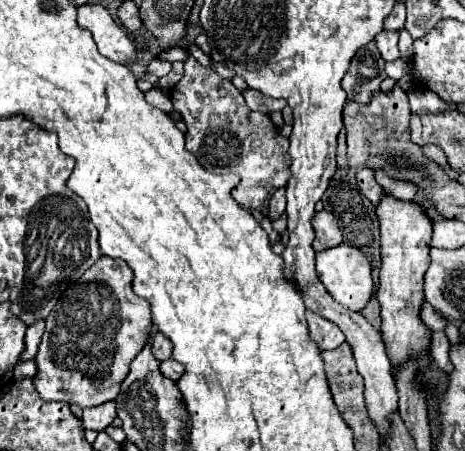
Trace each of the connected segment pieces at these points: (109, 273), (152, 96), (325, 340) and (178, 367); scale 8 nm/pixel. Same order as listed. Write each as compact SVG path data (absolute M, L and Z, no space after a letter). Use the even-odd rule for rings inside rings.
M102 256L94 266L90 266L80 280L66 288L64 296L52 308L46 318L46 332L42 336L36 366L38 372L34 376L34 386L42 400L56 400L78 404L80 408L100 406L108 400L114 400L120 392L120 384L130 370L130 362L146 344L146 338L152 330L152 314L146 300L134 294L132 290L132 272L124 260L114 260Z
M152 88L152 90L148 90L144 96L146 96L146 102L148 102L148 104L160 108L162 112L170 112L170 110L172 110L172 102L170 102L170 98L168 98L162 90Z
M306 312L306 320L308 320L308 332L310 332L310 338L318 344L318 348L324 352L324 350L334 350L338 348L342 342L344 342L344 334L342 330L332 324L330 320L314 314L314 312Z
M164 360L160 364L160 370L162 370L164 376L168 376L172 380L178 380L178 376L184 374L184 366L180 362L176 362L176 360Z

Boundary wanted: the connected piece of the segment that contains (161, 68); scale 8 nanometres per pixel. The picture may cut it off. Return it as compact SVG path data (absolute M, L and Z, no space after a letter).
M152 60L152 62L148 64L148 74L154 74L154 76L162 78L162 76L166 76L168 72L170 72L170 62L160 62L160 60Z

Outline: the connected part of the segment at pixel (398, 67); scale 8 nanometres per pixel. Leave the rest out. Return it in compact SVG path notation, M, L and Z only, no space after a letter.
M399 58L395 61L387 62L385 64L385 72L388 77L399 80L408 73L408 67L408 63L402 58Z

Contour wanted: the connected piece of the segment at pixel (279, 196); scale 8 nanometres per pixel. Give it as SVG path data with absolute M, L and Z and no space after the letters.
M284 188L276 190L274 196L270 198L270 204L268 204L268 218L270 220L276 220L282 212L284 212L284 206L286 206L286 200L284 200Z

